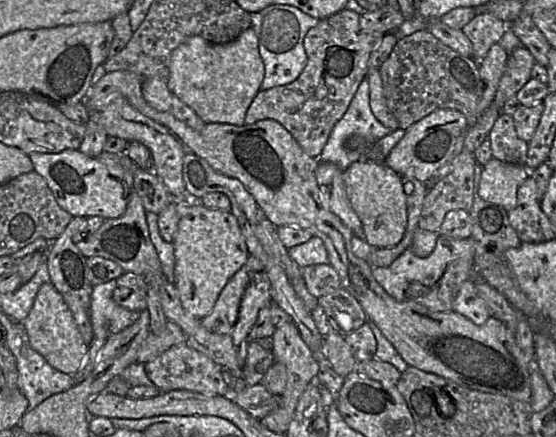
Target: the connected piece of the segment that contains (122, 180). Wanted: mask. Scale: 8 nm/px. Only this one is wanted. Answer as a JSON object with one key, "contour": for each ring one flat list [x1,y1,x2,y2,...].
{"contour":[[77,149,59,153,30,153,34,171,47,182,59,206,75,217,99,216,114,219,122,216,133,192,134,176,122,167,109,166]]}

